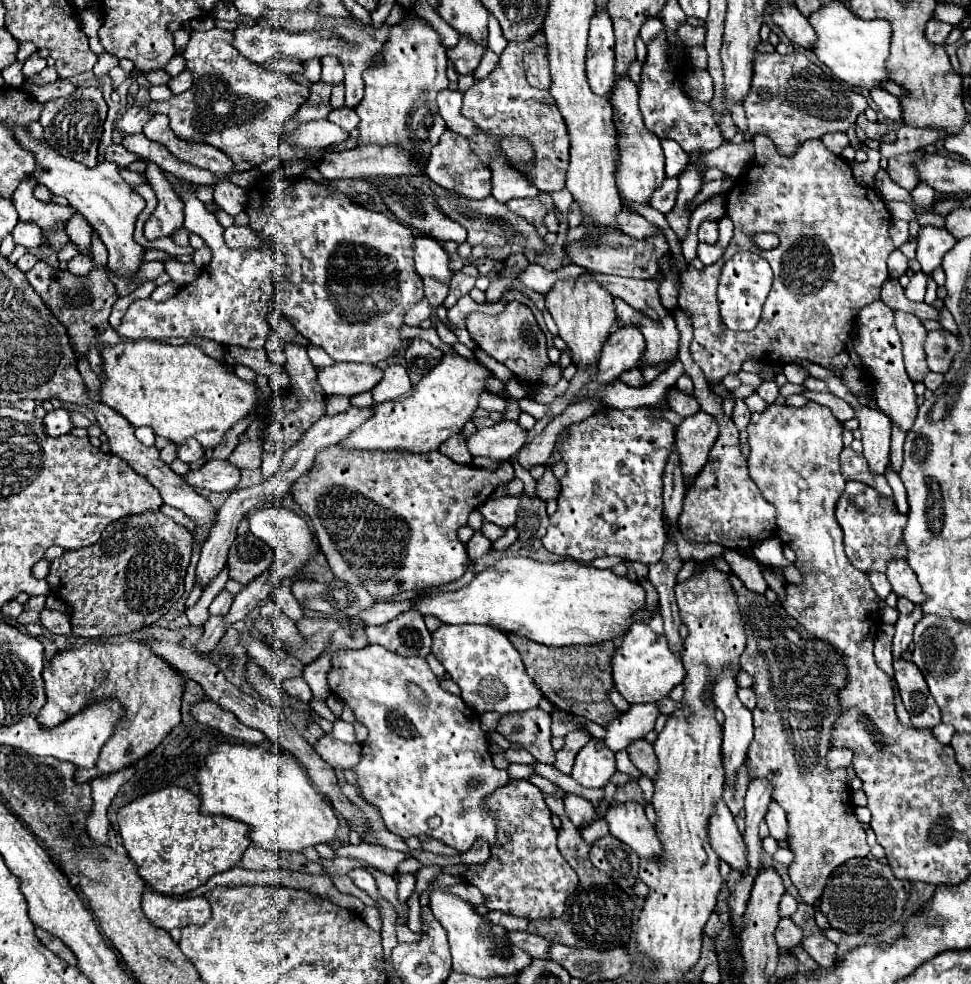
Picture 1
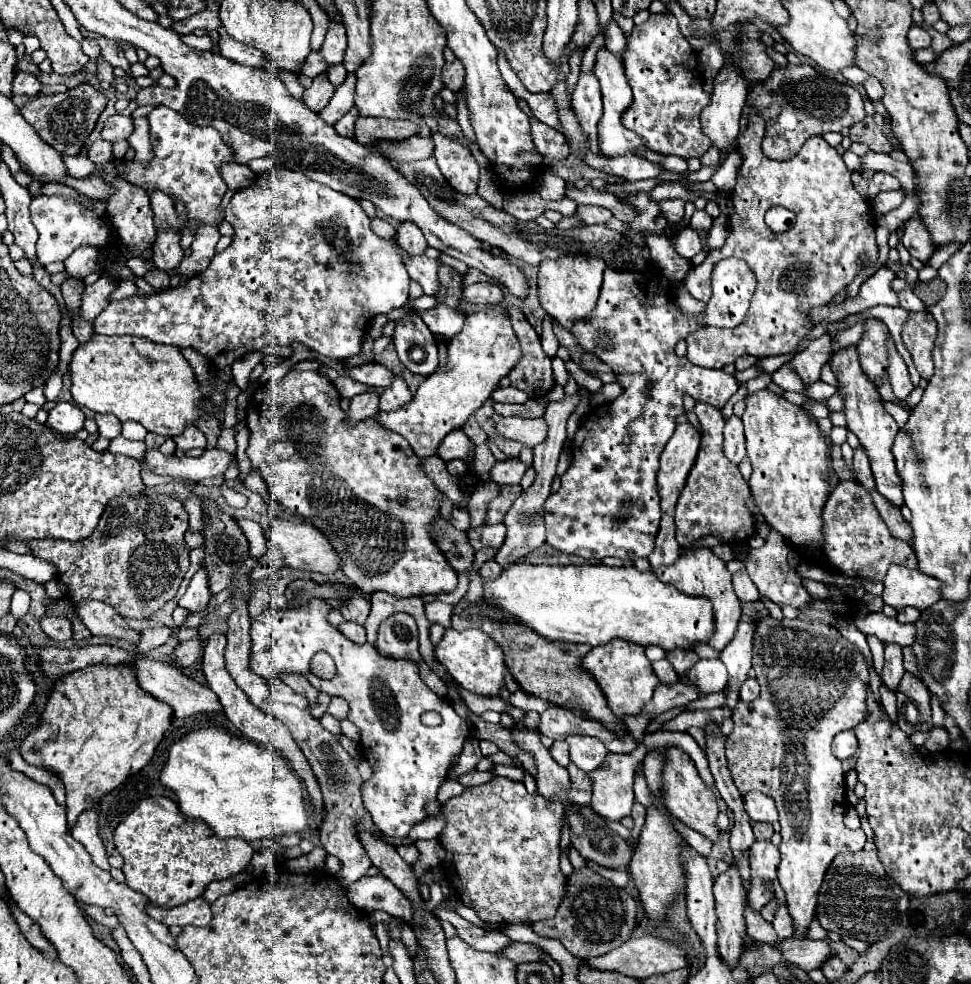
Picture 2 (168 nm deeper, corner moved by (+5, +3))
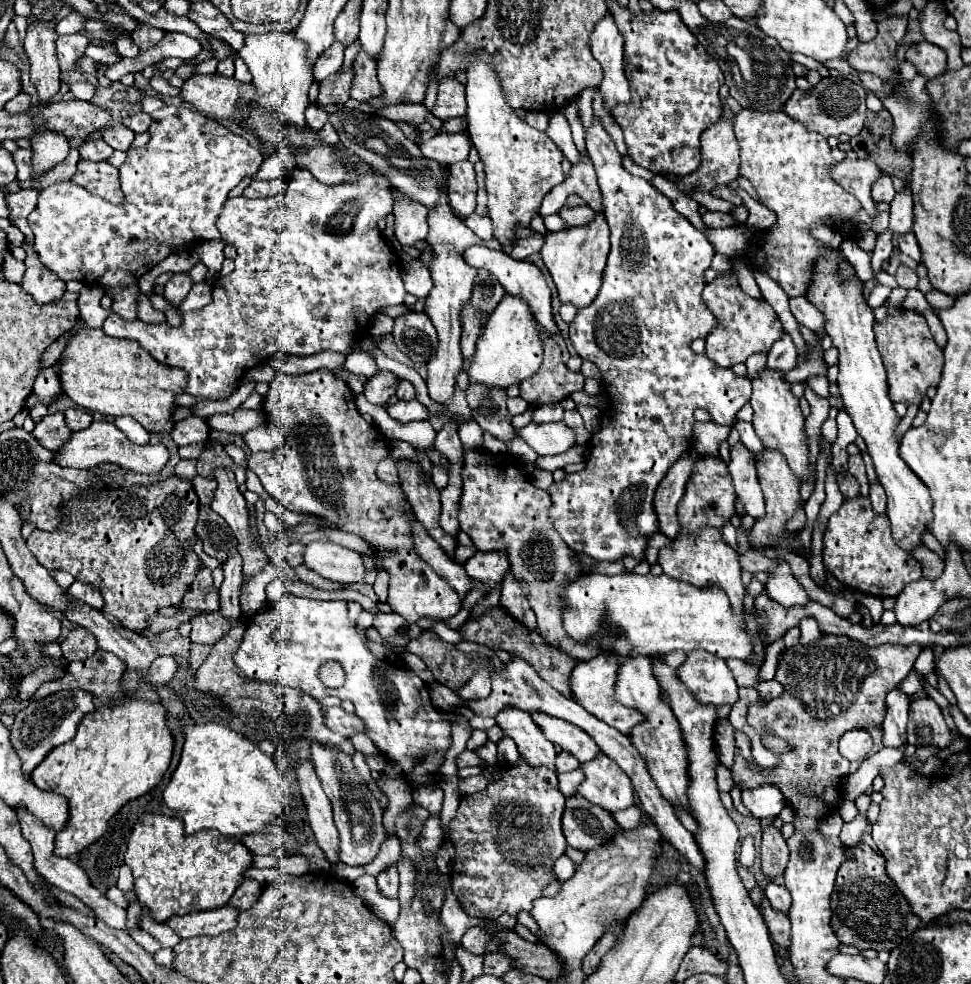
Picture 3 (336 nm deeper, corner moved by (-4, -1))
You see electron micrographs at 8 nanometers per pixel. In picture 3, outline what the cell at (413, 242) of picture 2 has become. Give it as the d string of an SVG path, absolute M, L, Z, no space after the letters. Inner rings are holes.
M401 194L395 198L393 214L395 214L395 238L403 246L415 246L427 236L427 206L415 202L415 198L407 198Z

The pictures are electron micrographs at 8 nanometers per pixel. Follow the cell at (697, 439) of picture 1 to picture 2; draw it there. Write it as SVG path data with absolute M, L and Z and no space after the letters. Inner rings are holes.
M678 424L674 436L668 440L658 470L658 492L660 492L660 508L668 514L674 514L674 506L678 496L686 484L688 472L696 462L696 454L700 448L700 432L690 424Z

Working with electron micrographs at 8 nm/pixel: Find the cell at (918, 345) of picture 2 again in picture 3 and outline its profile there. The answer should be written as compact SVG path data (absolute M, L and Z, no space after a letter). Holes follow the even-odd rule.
M901 308L889 314L883 322L875 322L873 330L875 330L877 348L881 352L881 358L887 370L891 402L919 406L921 400L925 398L927 388L939 384L941 370L943 370L943 350L935 344L923 314Z

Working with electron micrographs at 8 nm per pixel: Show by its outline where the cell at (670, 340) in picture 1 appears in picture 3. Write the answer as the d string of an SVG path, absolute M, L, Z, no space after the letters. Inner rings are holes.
M599 120L593 122L593 126L589 128L589 136L587 136L587 154L595 166L595 172L597 172L597 178L599 178L599 188L601 188L601 194L603 194L603 210L605 210L605 218L607 218L607 224L611 228L611 252L609 252L609 260L607 260L607 266L605 266L605 272L603 272L603 286L595 298L595 302L591 302L591 306L583 308L583 310L577 310L577 316L573 318L571 326L569 326L569 338L573 342L573 348L577 350L577 354L583 358L583 360L589 360L593 362L599 370L601 370L601 376L603 376L603 390L611 402L611 406L607 408L607 418L609 422L603 422L601 424L601 430L597 434L593 434L591 438L591 456L587 458L587 466L583 472L577 472L577 474L566 474L563 482L553 482L551 488L549 488L549 494L551 494L551 510L549 510L549 516L553 518L555 522L555 530L559 532L559 536L563 538L563 542L575 550L577 554L587 554L595 560L619 560L627 554L635 556L635 558L645 558L645 538L653 532L657 532L657 514L655 514L655 508L653 508L653 494L655 494L655 488L657 484L665 478L667 470L681 458L681 454L689 448L689 446L679 446L679 440L683 442L689 442L691 440L691 434L693 434L693 412L695 408L705 408L709 414L713 414L713 418L719 418L721 424L733 424L735 422L735 414L739 408L743 408L749 398L751 398L751 380L749 378L743 378L743 376L737 376L731 368L719 368L715 366L705 354L695 354L691 350L691 342L695 338L705 338L705 334L709 330L713 330L713 326L717 326L717 320L715 316L707 310L703 298L701 298L701 292L703 292L703 286L705 286L705 270L709 270L711 266L711 260L713 260L713 246L707 242L707 238L691 226L691 222L681 216L673 204L661 194L657 192L647 180L643 178L637 178L637 176L631 176L629 172L623 170L621 166L621 154L617 152L611 136L603 130L603 126L599 124Z

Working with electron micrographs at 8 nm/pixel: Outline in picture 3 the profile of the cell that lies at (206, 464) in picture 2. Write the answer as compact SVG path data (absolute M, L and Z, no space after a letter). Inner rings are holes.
M101 420L101 422L93 422L85 430L73 432L69 436L69 440L55 452L55 460L59 462L59 466L83 468L83 470L89 470L101 462L113 462L125 470L133 470L133 472L141 472L141 474L157 474L167 462L167 448L163 444L137 446L137 444L129 442L127 436L113 422Z

